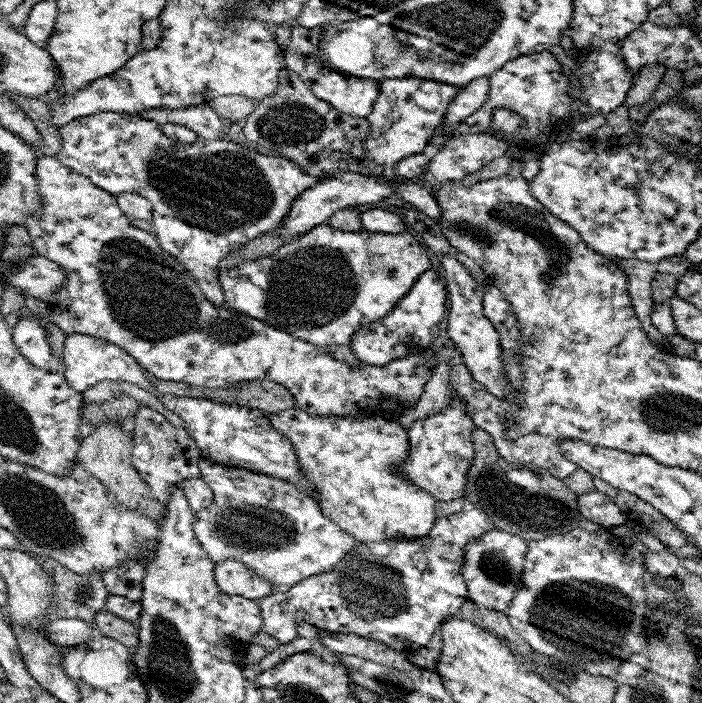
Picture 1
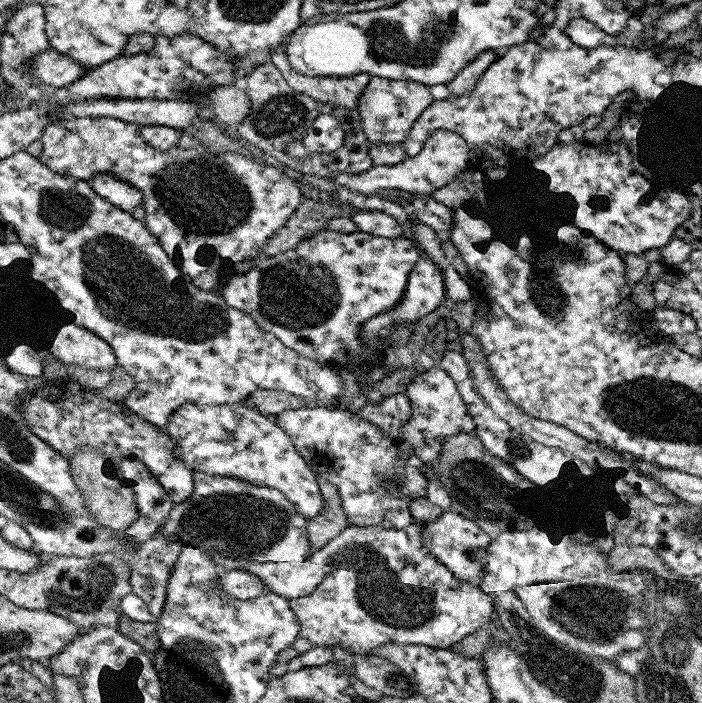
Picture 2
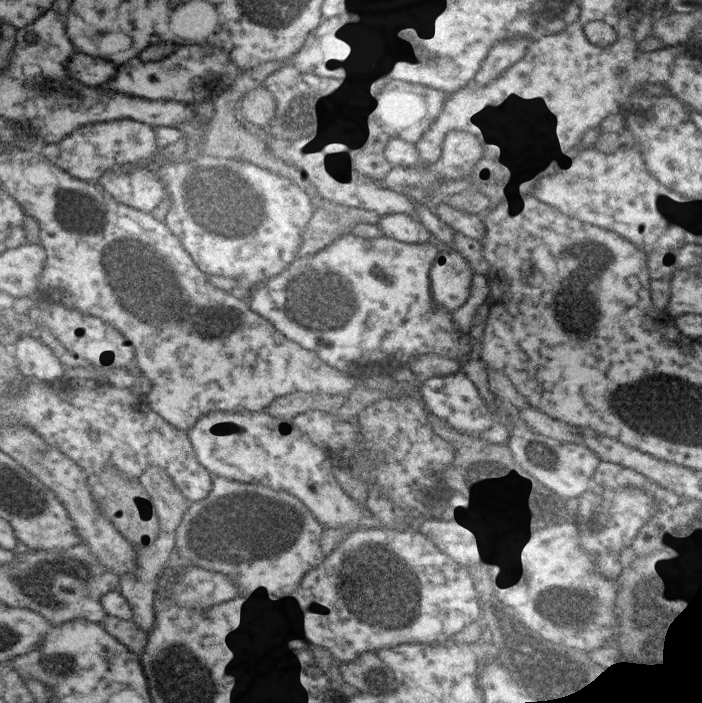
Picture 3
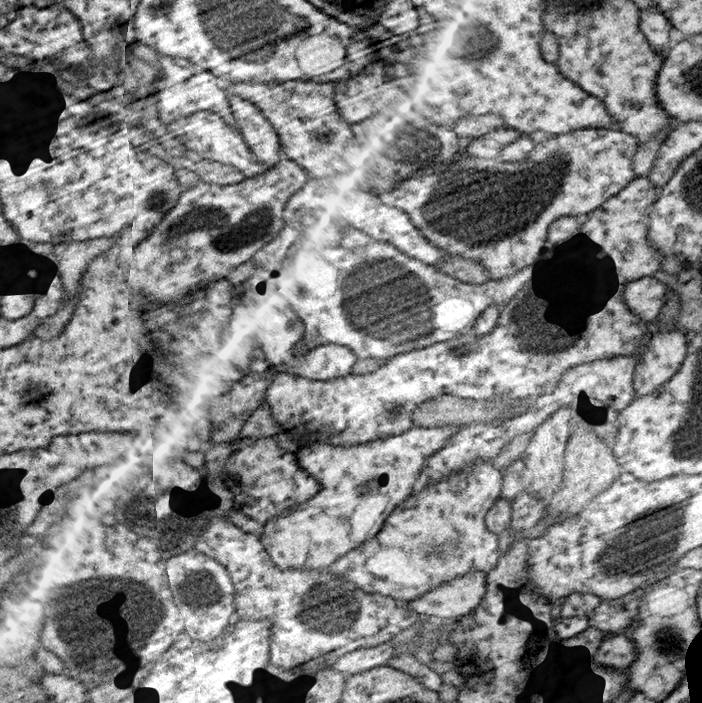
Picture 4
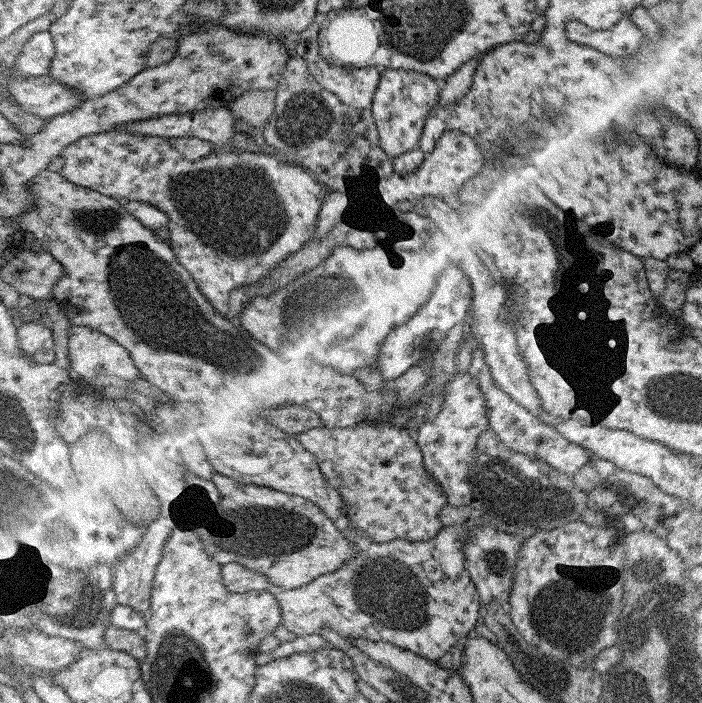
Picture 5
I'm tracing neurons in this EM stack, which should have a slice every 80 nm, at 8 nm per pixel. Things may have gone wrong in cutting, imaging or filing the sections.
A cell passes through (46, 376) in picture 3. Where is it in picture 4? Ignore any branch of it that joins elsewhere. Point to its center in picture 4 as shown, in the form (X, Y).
(659, 362)

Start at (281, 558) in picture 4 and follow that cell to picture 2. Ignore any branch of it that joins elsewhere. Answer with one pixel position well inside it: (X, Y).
(358, 456)

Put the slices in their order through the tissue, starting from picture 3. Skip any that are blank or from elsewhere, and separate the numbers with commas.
3, 2, 5, 1, 4

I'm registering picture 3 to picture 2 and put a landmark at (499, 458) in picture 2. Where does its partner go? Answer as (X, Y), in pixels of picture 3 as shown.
(516, 460)

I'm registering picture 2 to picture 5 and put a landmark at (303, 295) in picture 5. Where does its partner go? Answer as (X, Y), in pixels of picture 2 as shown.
(275, 266)

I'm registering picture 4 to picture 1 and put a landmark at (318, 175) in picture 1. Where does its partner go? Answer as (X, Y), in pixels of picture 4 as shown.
(377, 193)

